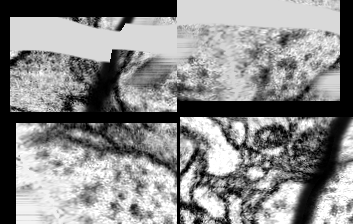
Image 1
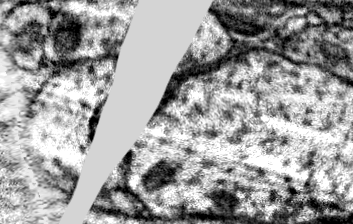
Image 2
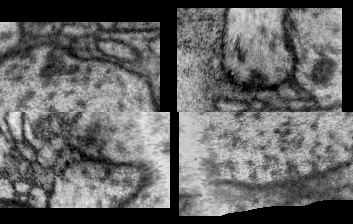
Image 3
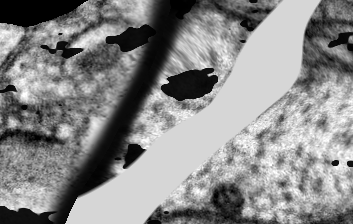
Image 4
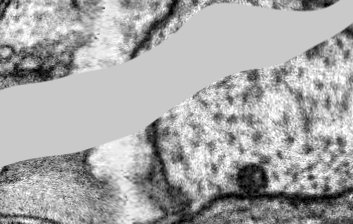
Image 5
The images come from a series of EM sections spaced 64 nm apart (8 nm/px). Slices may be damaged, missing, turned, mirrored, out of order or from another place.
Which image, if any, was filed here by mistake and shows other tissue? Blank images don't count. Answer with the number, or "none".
none

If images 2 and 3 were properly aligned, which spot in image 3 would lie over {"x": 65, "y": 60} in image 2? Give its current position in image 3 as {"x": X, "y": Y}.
{"x": 80, "y": 160}

